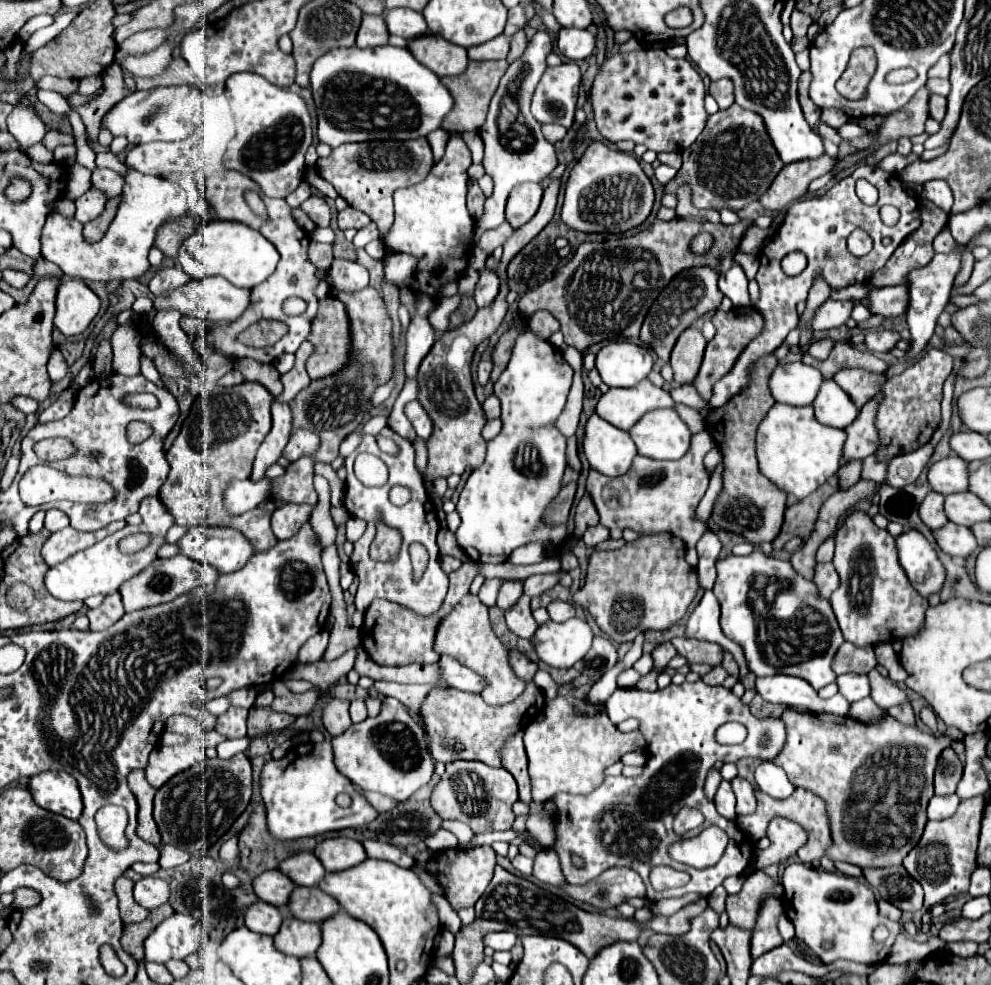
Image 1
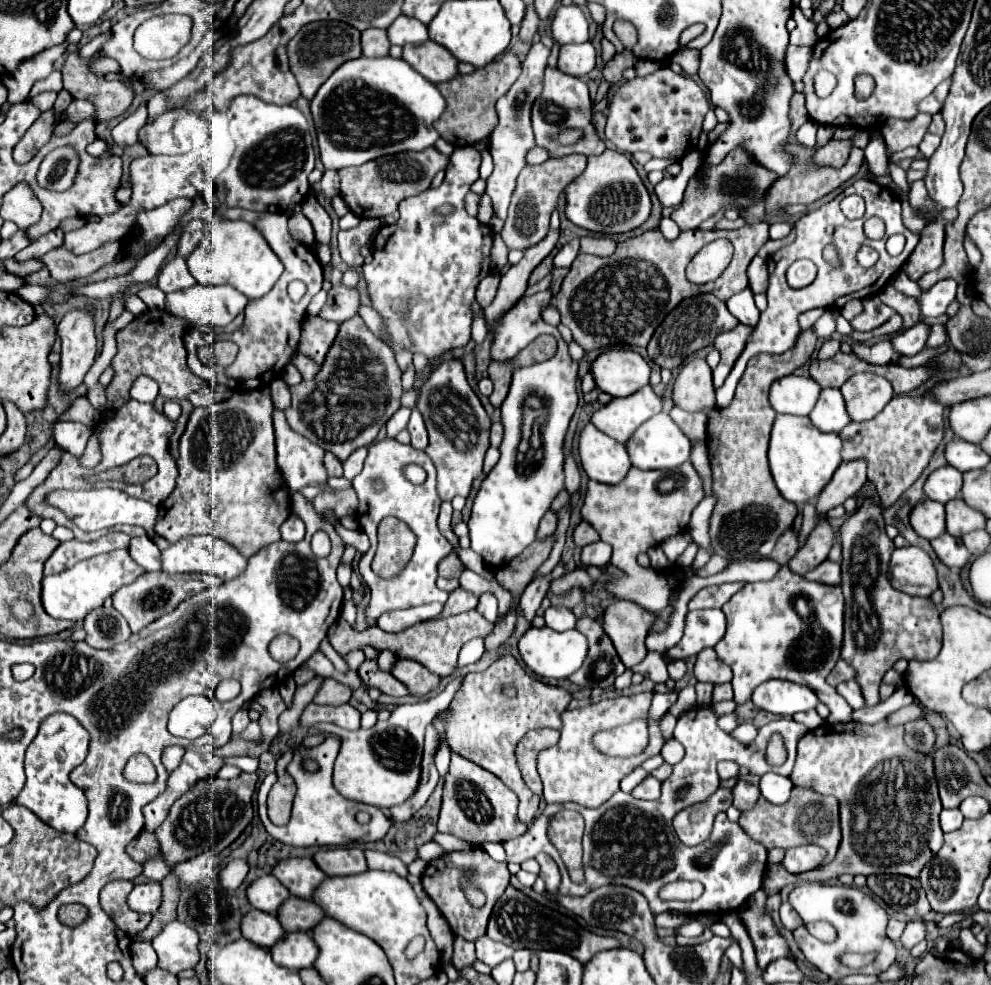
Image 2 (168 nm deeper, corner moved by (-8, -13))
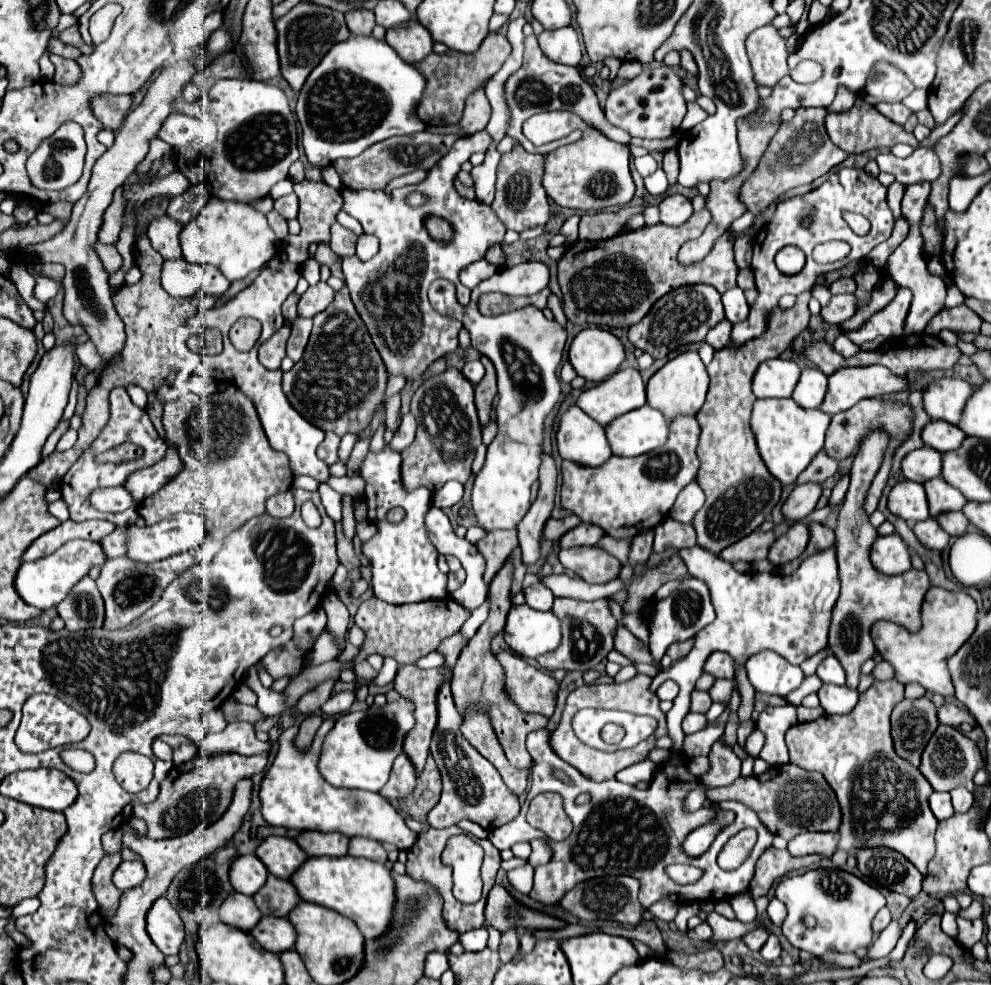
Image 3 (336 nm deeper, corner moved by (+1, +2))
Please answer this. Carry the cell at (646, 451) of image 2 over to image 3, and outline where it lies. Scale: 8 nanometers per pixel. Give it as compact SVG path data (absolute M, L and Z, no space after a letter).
M650 405L638 407L606 427L612 453L622 457L636 457L662 447L668 441L670 423Z

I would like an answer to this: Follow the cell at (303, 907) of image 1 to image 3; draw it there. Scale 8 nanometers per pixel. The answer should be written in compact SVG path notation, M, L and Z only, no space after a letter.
M270 875L266 885L254 895L254 901L262 915L288 917L288 913L302 901L296 887L290 881L282 881L280 877Z

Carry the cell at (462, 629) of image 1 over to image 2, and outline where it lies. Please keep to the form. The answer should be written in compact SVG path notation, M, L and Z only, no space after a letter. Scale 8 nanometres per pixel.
M469 610L457 616L449 616L449 618L441 618L441 620L425 620L425 622L417 622L411 628L397 632L397 634L387 634L377 626L371 626L363 632L353 632L351 626L343 620L337 618L337 622L329 628L329 642L333 644L333 648L341 654L353 650L353 648L363 648L363 646L373 646L375 650L391 650L397 658L409 658L415 660L419 664L423 664L429 672L435 672L441 678L447 678L453 674L455 664L457 664L457 654L461 650L461 646L465 642L469 642L471 638L477 636L485 636L493 630L493 624L487 622L479 612Z

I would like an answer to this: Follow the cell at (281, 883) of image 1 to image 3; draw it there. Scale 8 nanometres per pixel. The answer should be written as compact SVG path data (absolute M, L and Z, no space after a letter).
M240 855L230 867L230 883L238 893L254 895L266 883L268 869L256 855Z

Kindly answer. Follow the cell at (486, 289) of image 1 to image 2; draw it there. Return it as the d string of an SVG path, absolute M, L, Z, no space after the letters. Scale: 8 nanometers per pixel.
M489 274L479 286L477 286L477 302L481 308L489 306L491 300L495 298L497 294L497 288L499 288L499 274Z

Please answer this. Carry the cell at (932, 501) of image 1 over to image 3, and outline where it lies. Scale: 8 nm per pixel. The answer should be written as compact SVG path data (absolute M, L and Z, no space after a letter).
M902 481L898 483L888 497L888 509L906 519L908 523L918 523L930 517L928 513L928 499L924 485L918 485L914 481Z

